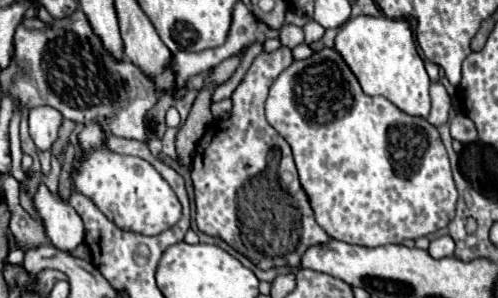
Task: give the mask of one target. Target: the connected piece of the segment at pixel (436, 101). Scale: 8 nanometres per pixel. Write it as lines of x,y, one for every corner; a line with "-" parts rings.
431,84
431,112
429,112
429,122
433,126
441,126
449,118
449,108
451,108
451,98
443,84

